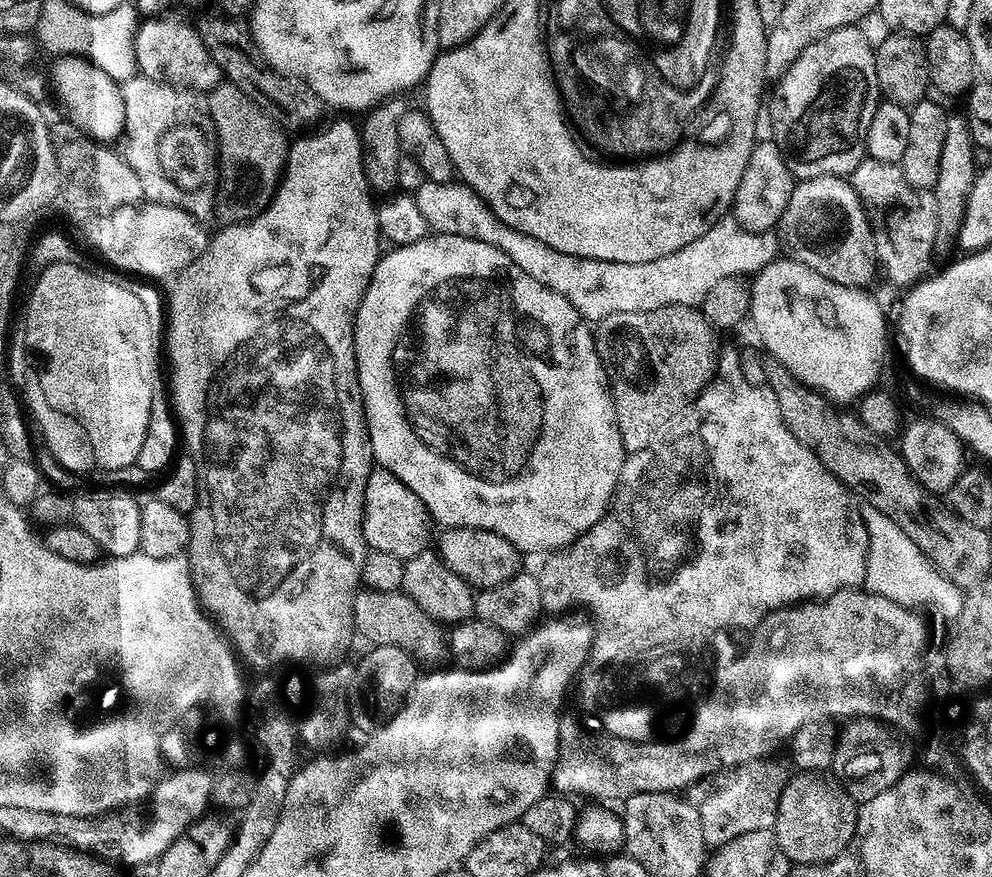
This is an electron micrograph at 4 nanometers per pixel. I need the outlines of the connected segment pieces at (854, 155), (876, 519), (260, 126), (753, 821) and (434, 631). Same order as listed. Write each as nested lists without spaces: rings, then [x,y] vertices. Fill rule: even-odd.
[[[859,27],[839,28],[830,34],[826,34],[822,38],[818,38],[810,46],[806,46],[798,54],[798,58],[788,67],[783,76],[775,81],[772,92],[772,101],[766,104],[766,120],[772,123],[771,139],[776,141],[780,147],[780,153],[784,156],[784,161],[789,170],[792,171],[793,177],[797,181],[809,180],[815,176],[842,176],[851,177],[852,171],[858,167],[866,158],[864,147],[866,146],[866,130],[870,130],[870,118],[874,118],[874,110],[882,102],[882,93],[878,86],[878,74],[876,73],[876,53],[874,51],[873,41],[868,41],[866,37],[860,33]]]
[[[860,504],[862,522],[868,535],[868,557],[866,558],[866,574],[863,587],[867,591],[878,594],[882,598],[890,598],[890,602],[898,602],[903,608],[919,609],[919,604],[952,604],[957,603],[958,589],[949,582],[910,542],[895,522],[890,522],[882,510],[874,510],[874,506]],[[956,600],[956,601],[955,601]]]
[[[221,82],[207,93],[206,105],[216,117],[221,149],[221,168],[224,181],[221,183],[221,213],[235,224],[253,220],[274,198],[280,177],[284,175],[284,163],[288,160],[290,147],[285,129],[273,120],[256,102],[242,94],[238,86]]]
[[[761,758],[737,767],[734,773],[736,777],[729,784],[724,785],[706,800],[699,801],[702,838],[705,845],[719,846],[754,830],[775,829],[778,802],[785,784],[790,779],[790,772],[782,765],[775,764],[772,758]]]
[[[370,590],[357,591],[354,598],[352,622],[357,633],[360,632],[369,641],[369,645],[398,646],[406,650],[412,659],[421,665],[440,666],[450,656],[450,636],[441,624],[418,607],[418,602],[401,592]]]

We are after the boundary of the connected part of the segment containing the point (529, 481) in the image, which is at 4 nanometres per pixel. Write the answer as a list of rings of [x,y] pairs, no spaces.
[[[427,234],[420,241],[396,246],[390,251],[393,252],[385,251],[376,264],[372,281],[356,312],[354,330],[356,369],[373,461],[390,470],[394,478],[402,478],[402,482],[422,498],[437,525],[490,530],[506,538],[521,554],[551,554],[567,548],[608,513],[626,455],[593,329],[562,294],[554,294],[554,290],[542,286],[542,282],[530,278],[530,274],[514,266],[502,250],[494,250],[494,246],[486,246],[486,242],[474,242],[474,238],[454,234]]]

